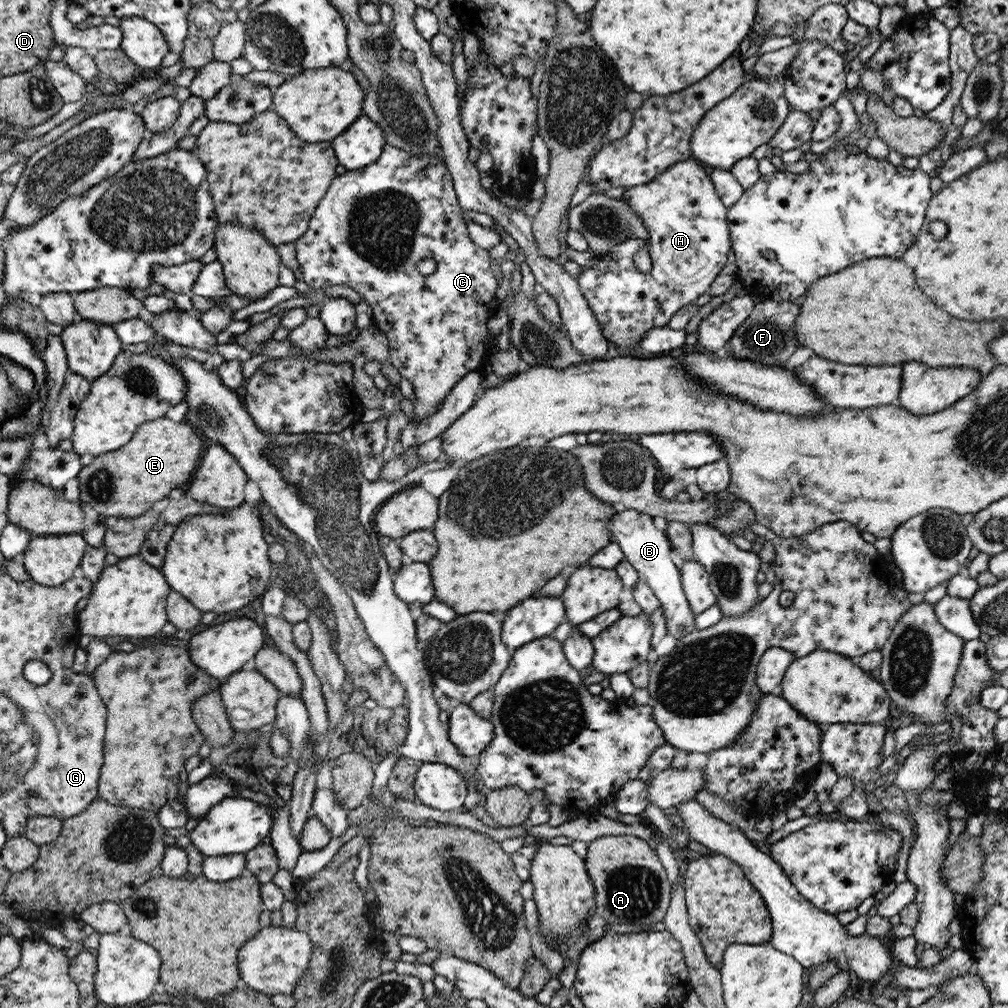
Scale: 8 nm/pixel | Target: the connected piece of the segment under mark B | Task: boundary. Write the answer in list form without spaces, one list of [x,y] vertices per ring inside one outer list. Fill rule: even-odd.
[[[626,508],[622,512],[612,514],[606,527],[612,533],[614,541],[620,545],[626,560],[632,564],[642,580],[652,588],[652,592],[658,597],[664,609],[668,634],[681,640],[689,632],[694,631],[696,616],[692,613],[684,594],[679,568],[670,558],[672,548],[665,532],[656,528],[651,516],[632,508]]]

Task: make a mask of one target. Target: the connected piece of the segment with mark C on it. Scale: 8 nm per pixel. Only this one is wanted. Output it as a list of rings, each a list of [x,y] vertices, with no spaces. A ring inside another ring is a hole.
[[[386,143],[377,163],[372,164],[366,169],[346,171],[345,174],[338,175],[330,183],[329,191],[326,192],[326,195],[321,199],[321,203],[318,204],[316,211],[312,214],[309,222],[309,230],[300,239],[296,240],[295,243],[298,268],[302,273],[303,281],[306,282],[308,287],[318,289],[335,284],[347,284],[350,288],[362,294],[362,300],[368,302],[372,307],[371,324],[376,325],[388,339],[389,361],[392,362],[392,365],[396,367],[396,370],[398,370],[402,377],[407,378],[413,384],[416,401],[413,402],[414,413],[410,417],[409,422],[414,422],[416,417],[424,418],[424,416],[432,416],[432,414],[441,408],[444,400],[446,400],[446,396],[450,394],[450,390],[454,388],[457,382],[460,382],[468,372],[479,370],[489,362],[489,355],[493,351],[494,344],[490,331],[488,331],[488,320],[490,320],[493,312],[500,307],[496,298],[499,281],[496,280],[493,271],[490,269],[491,258],[488,251],[472,242],[470,238],[466,222],[462,216],[461,207],[455,194],[453,178],[441,158],[414,155]],[[422,258],[432,258],[438,264],[438,270],[436,270],[435,274],[431,276],[418,274],[416,262]]]

